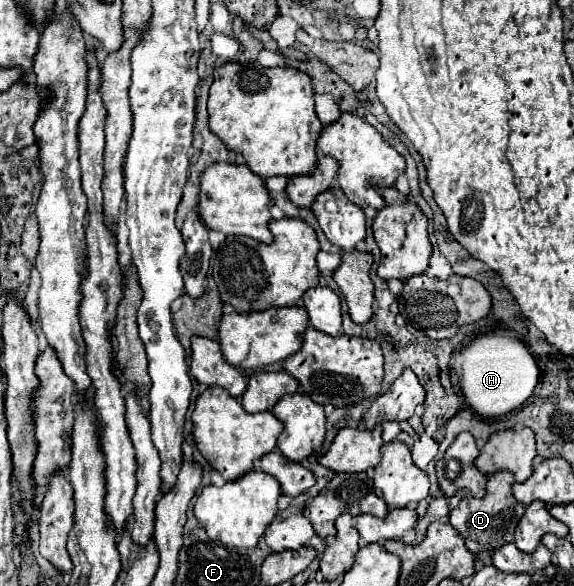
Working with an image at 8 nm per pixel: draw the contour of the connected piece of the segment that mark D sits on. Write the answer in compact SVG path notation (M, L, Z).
M498 471L488 479L486 495L482 499L474 499L472 495L466 495L454 511L450 511L450 523L452 527L466 539L466 547L474 553L474 543L480 543L480 551L494 551L514 539L514 529L524 515L524 505L518 503L512 495L512 483L514 475L510 471Z

